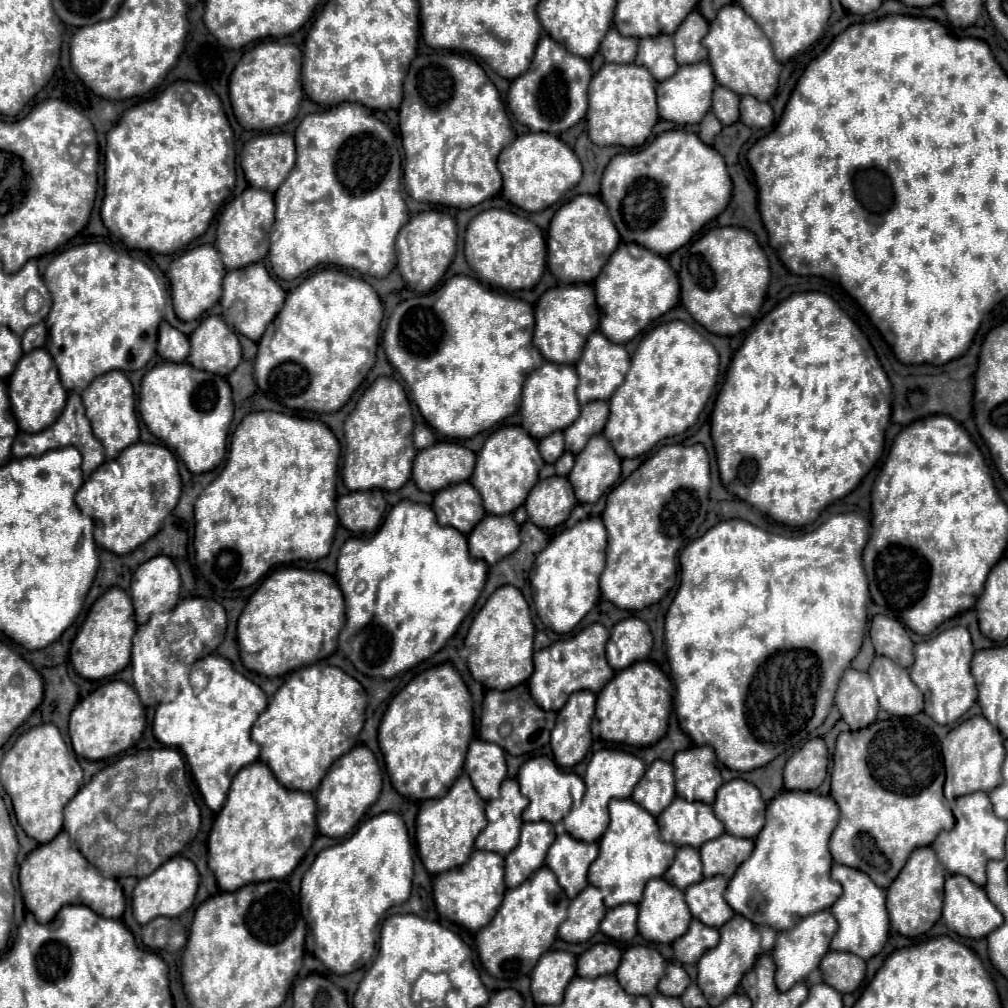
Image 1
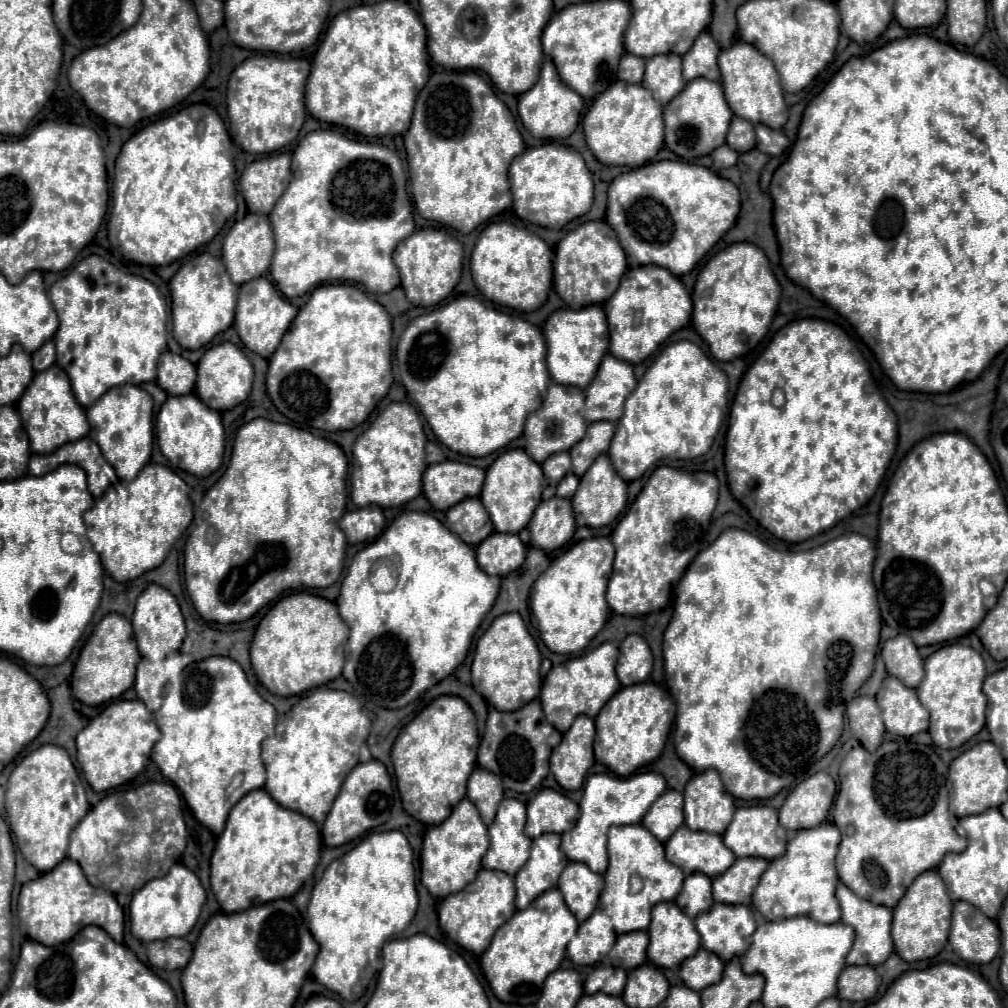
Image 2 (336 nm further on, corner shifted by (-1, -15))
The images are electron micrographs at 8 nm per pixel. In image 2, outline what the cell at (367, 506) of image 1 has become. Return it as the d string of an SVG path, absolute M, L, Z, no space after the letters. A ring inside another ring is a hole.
M371 505L344 514L338 522L342 532L346 534L349 544L357 544L378 538L384 530L384 514L382 508Z

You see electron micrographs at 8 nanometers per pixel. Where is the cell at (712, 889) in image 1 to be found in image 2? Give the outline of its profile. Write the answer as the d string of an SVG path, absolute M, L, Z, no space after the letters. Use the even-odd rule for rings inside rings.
M712 904L710 910L694 920L702 946L718 954L724 962L732 956L744 956L756 930L752 910L742 904Z

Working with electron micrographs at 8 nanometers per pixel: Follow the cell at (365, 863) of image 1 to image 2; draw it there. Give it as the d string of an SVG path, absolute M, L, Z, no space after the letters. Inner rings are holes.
M388 830L388 832L372 832L366 838L362 838L350 852L334 860L324 870L322 878L316 882L312 890L306 922L312 936L320 944L320 952L311 970L314 980L326 986L328 990L336 992L342 1000L356 1000L368 984L366 968L370 952L378 950L380 958L380 948L384 946L384 942L392 940L398 932L402 932L410 924L410 920L416 914L416 908L418 908L418 896L416 896L416 878L412 866L412 848L406 836L398 830Z

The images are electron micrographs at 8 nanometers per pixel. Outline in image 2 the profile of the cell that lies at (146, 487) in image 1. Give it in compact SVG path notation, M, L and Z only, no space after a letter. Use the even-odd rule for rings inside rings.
M148 462L134 480L120 480L110 486L84 514L88 540L98 552L106 572L126 582L162 564L176 538L192 522L192 504L186 482L168 466Z

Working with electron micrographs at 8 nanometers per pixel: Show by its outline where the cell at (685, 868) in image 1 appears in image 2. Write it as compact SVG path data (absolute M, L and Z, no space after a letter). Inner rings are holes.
M694 872L686 876L684 886L676 898L678 908L682 908L682 912L686 912L686 916L690 918L698 916L698 912L706 912L714 902L710 884L712 880L702 872Z

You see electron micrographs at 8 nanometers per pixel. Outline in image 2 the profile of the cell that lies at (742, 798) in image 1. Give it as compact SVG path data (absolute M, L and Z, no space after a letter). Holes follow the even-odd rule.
M742 806L742 808L736 810L734 820L730 822L730 826L722 834L722 838L724 838L724 844L738 858L742 858L742 856L762 856L766 860L774 860L774 858L782 856L782 852L786 850L788 830L780 826L778 812L774 808L768 808L768 806Z

